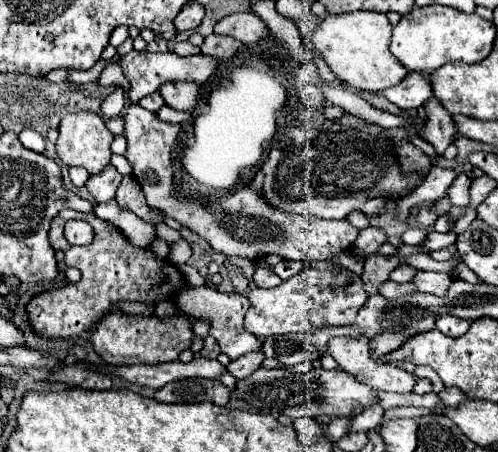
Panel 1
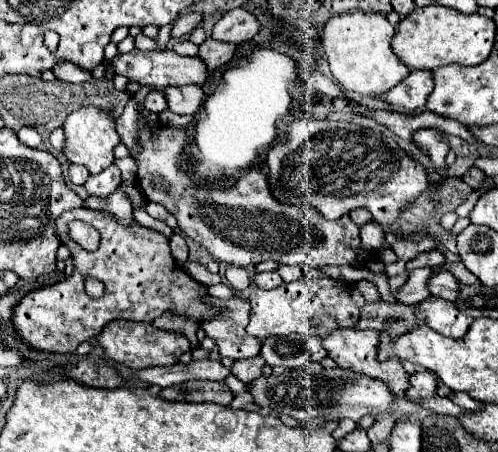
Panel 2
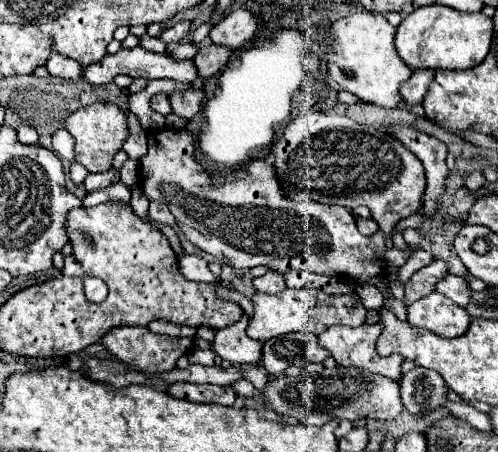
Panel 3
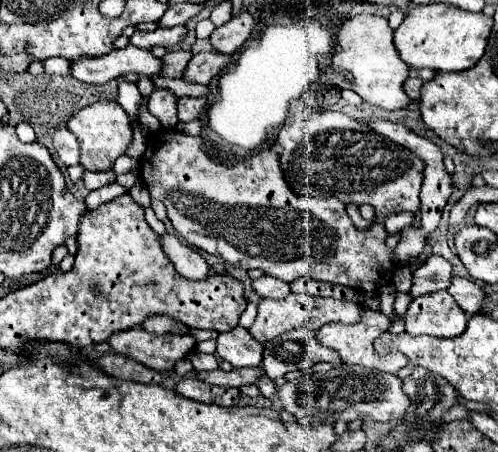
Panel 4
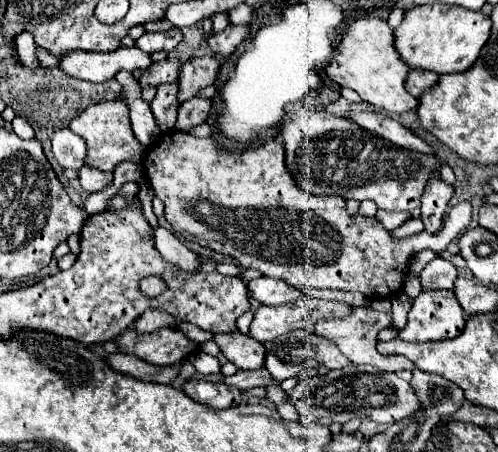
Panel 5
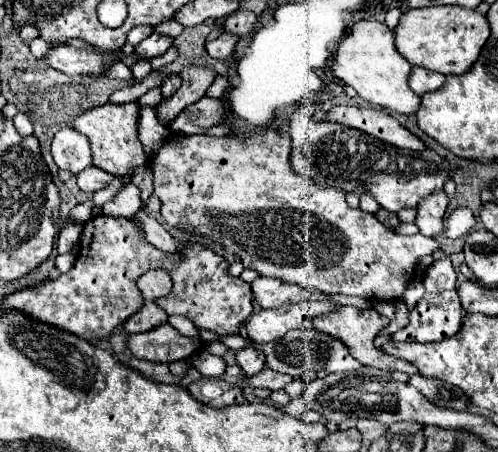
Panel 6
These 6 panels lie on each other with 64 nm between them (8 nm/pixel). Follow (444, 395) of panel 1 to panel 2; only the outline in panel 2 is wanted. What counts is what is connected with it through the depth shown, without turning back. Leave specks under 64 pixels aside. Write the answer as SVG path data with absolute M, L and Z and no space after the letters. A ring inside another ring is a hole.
M452 392L448 398L450 398L456 406L466 408L466 410L476 410L476 408L482 408L482 402L472 400L472 398L470 398L468 394L464 394L464 392Z

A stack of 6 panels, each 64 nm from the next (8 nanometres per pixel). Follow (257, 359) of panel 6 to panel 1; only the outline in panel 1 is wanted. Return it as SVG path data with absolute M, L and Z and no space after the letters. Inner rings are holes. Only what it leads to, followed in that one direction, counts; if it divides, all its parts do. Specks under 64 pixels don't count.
M184 286L180 292L176 292L176 294L172 296L172 300L176 302L176 306L178 306L182 312L190 314L192 318L206 318L206 320L210 320L210 336L216 338L220 350L222 350L230 360L236 360L238 356L242 356L242 354L246 354L246 352L256 352L256 350L260 350L262 342L260 342L254 334L246 332L244 326L242 326L244 314L246 314L246 310L248 310L248 298L244 298L244 296L240 296L240 294L222 294L222 292L218 292L216 288L208 288L208 286L198 286L198 288L194 288L194 286L188 286L188 288L186 288L186 286Z

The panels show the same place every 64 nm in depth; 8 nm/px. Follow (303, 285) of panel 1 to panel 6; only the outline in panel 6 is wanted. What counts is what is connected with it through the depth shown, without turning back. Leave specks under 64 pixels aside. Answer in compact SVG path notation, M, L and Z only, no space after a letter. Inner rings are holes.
M304 300L298 304L286 304L274 310L260 310L246 322L248 336L252 342L264 344L284 336L288 330L312 328L316 316L330 314L334 304L330 300Z

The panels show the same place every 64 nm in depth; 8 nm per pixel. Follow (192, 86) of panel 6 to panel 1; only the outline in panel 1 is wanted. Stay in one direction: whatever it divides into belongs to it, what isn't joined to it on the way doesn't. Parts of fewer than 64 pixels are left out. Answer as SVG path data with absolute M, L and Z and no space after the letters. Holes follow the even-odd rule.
M210 34L210 36L204 38L204 44L200 48L202 48L204 54L216 56L216 60L224 62L224 60L230 60L240 50L240 46L242 46L242 42L238 42L236 38Z

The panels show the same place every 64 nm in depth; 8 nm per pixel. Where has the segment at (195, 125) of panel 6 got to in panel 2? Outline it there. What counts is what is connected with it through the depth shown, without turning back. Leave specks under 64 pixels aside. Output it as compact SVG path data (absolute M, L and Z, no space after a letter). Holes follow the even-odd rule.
M192 84L192 86L168 86L162 90L168 102L168 108L176 114L194 114L198 106L202 104L202 88Z

